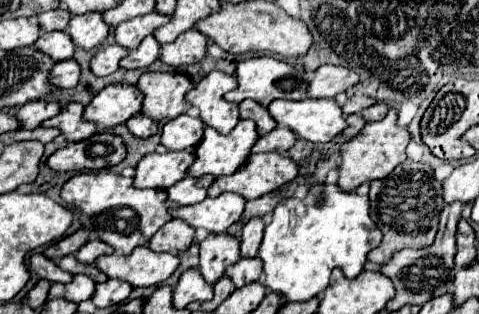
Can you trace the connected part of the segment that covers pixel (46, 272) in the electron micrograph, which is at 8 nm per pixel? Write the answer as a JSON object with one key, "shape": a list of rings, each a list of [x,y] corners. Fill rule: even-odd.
{"shape":[[[34,253],[30,255],[30,269],[40,277],[40,279],[46,279],[50,283],[58,281],[58,283],[70,283],[72,281],[72,275],[62,271],[54,261],[50,261],[48,257],[44,257],[42,253]]]}

